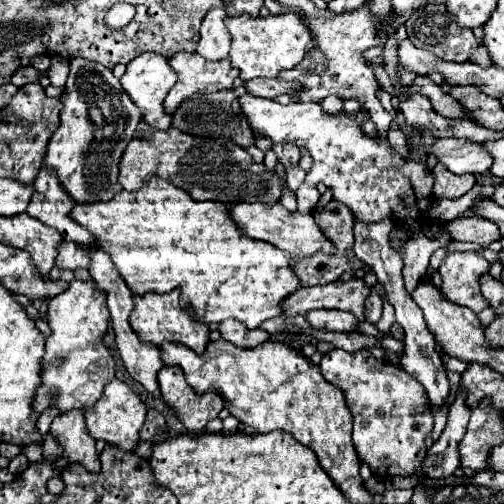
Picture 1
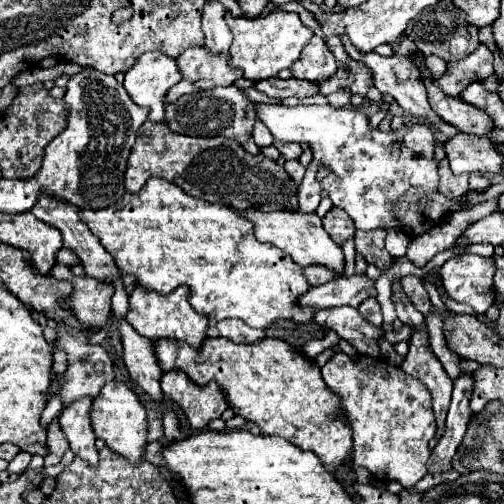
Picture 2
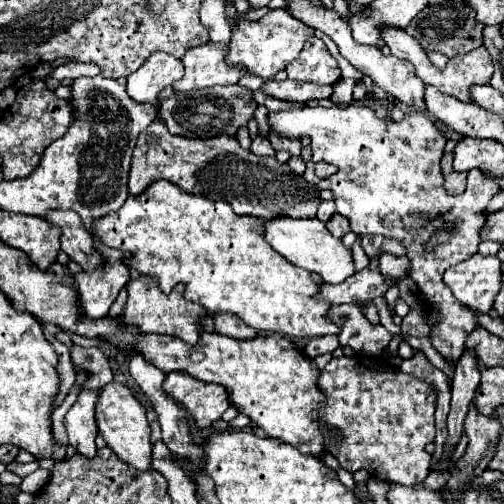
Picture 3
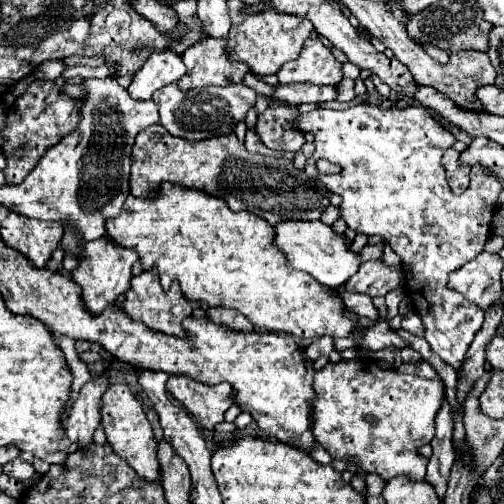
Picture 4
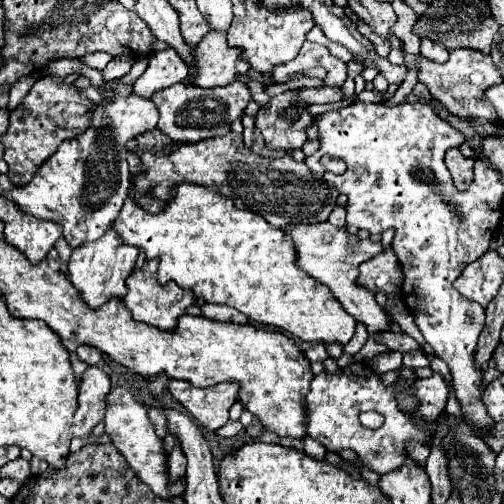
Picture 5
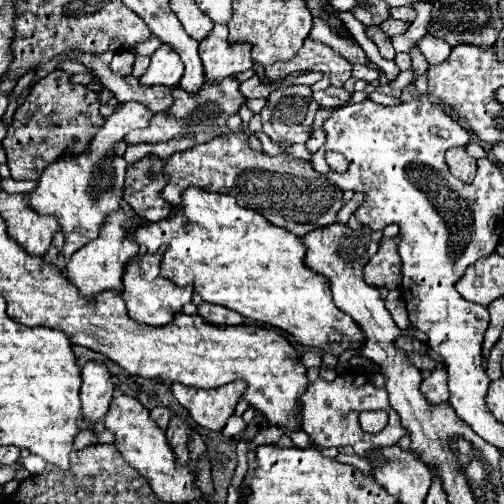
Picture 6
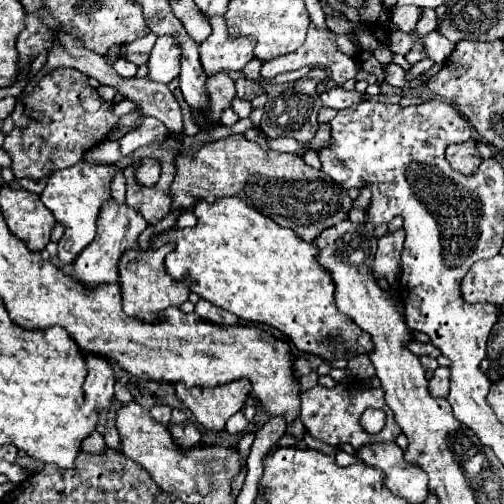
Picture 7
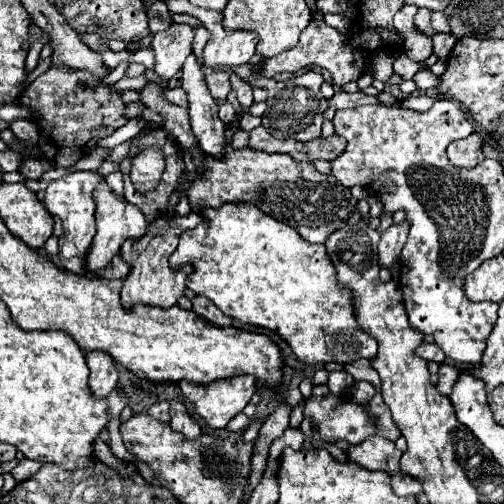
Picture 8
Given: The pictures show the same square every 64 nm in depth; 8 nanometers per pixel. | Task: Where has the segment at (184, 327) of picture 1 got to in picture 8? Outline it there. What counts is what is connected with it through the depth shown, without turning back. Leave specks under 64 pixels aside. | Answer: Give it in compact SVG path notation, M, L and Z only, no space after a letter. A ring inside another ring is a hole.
M190 212L188 216L172 216L170 220L162 214L158 220L154 220L148 225L146 234L142 238L126 240L122 244L122 258L132 266L132 270L124 278L124 286L122 286L122 306L124 308L130 308L136 302L170 308L178 302L178 298L184 296L186 280L192 274L192 266L184 264L178 270L174 270L174 268L170 268L168 258L176 250L180 234L196 228L200 222L204 222L204 218L198 212Z

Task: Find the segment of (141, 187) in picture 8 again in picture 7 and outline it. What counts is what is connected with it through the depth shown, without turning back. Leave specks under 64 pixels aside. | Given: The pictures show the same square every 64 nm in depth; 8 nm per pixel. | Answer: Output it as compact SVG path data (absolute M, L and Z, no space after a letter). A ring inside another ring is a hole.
M142 158L140 166L136 168L136 180L142 186L154 186L160 178L160 160L156 158Z

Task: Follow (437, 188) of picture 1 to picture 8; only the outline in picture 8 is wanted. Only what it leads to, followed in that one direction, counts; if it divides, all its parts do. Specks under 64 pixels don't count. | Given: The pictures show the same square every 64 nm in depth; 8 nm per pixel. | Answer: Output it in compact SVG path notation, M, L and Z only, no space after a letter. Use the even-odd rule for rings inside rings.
M474 132L468 138L454 140L448 146L448 158L458 168L474 168L476 164L480 164L480 160L484 160L482 144L484 144L484 138L478 132Z

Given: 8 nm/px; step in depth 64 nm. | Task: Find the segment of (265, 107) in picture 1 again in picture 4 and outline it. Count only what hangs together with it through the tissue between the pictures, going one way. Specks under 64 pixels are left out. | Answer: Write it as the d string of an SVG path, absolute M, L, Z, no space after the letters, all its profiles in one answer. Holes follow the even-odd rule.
M358 104L346 110L320 108L302 114L296 120L296 126L300 126L302 132L314 132L315 151L311 159L326 158L342 166L342 172L336 176L324 178L322 174L318 174L318 170L312 172L312 176L322 180L330 192L342 196L340 210L348 228L368 236L374 236L370 232L376 232L378 236L388 240L392 250L402 258L402 270L406 276L404 286L408 294L416 294L408 298L412 308L418 312L422 320L424 338L430 344L430 348L446 364L450 364L460 376L466 350L470 348L476 332L482 328L484 312L476 304L464 300L464 296L460 296L458 292L450 290L448 276L456 268L462 268L466 262L474 260L484 250L486 240L492 236L490 224L498 206L498 196L502 192L500 180L490 172L482 172L480 180L474 180L474 186L468 188L464 194L460 196L452 194L440 160L444 150L454 146L456 136L448 132L432 116L432 112L420 104L412 104L406 108L390 108L390 110L382 110L380 106L372 106L372 104Z

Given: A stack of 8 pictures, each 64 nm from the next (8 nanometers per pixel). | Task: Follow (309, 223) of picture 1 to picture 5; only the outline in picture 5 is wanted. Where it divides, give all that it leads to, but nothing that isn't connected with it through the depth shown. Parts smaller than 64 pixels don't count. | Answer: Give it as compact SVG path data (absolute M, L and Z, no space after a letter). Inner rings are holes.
M322 222L322 224L300 224L300 226L292 226L286 228L286 232L292 236L296 250L298 250L298 266L308 272L312 278L316 278L318 282L326 284L334 298L342 304L342 308L352 314L356 318L356 322L362 322L368 330L368 342L362 346L362 350L358 352L360 358L370 360L372 356L380 356L390 352L388 348L384 348L378 340L376 334L380 332L390 332L390 318L386 314L386 310L376 302L374 294L366 288L362 288L356 280L358 280L358 266L370 258L374 258L380 250L382 244L380 242L372 242L370 238L360 240L354 234L348 234L346 228L338 228L332 226L330 222Z

